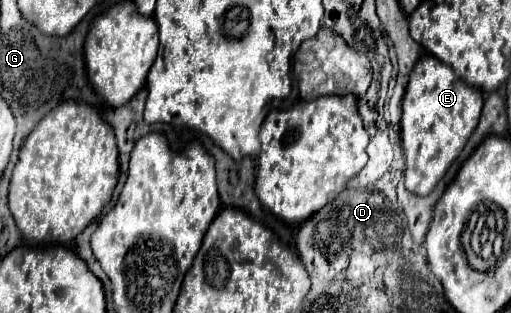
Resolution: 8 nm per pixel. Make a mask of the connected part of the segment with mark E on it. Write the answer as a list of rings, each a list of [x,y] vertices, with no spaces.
[[[425,54],[417,60],[409,74],[407,92],[403,98],[401,116],[401,144],[405,152],[405,186],[417,196],[429,194],[445,176],[447,168],[465,148],[475,130],[483,110],[483,90],[461,82],[451,68],[437,62],[435,56]]]

